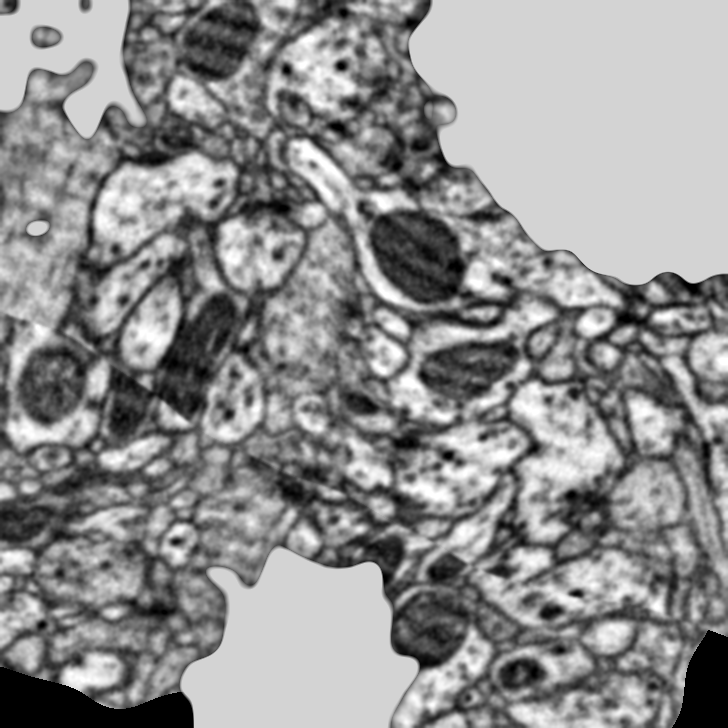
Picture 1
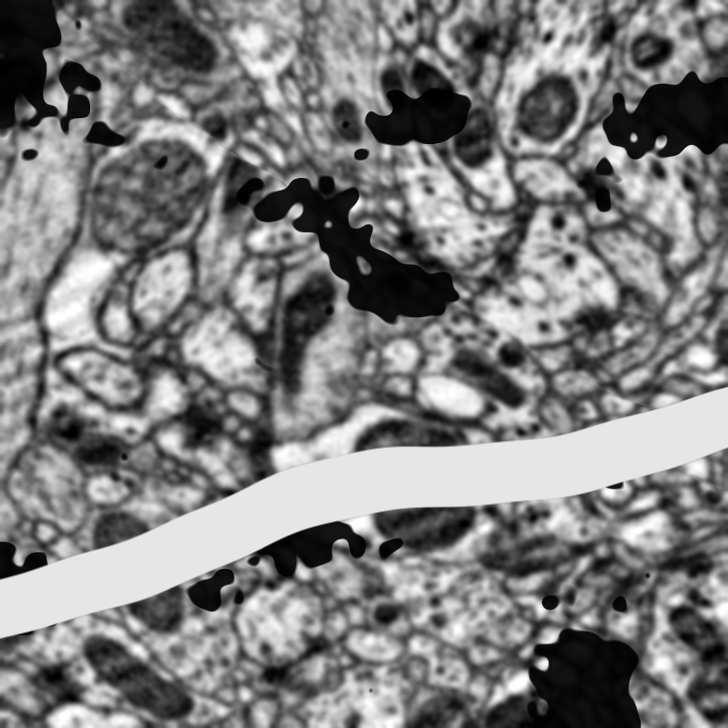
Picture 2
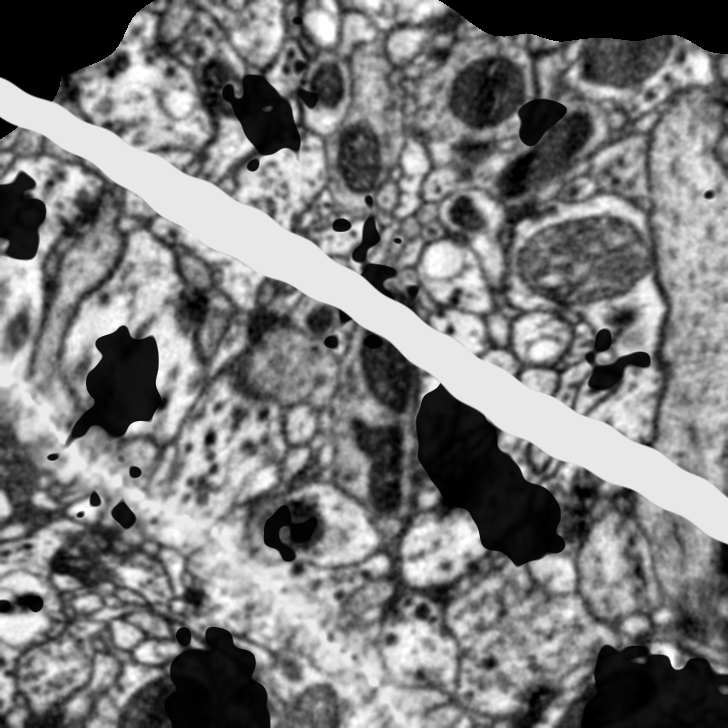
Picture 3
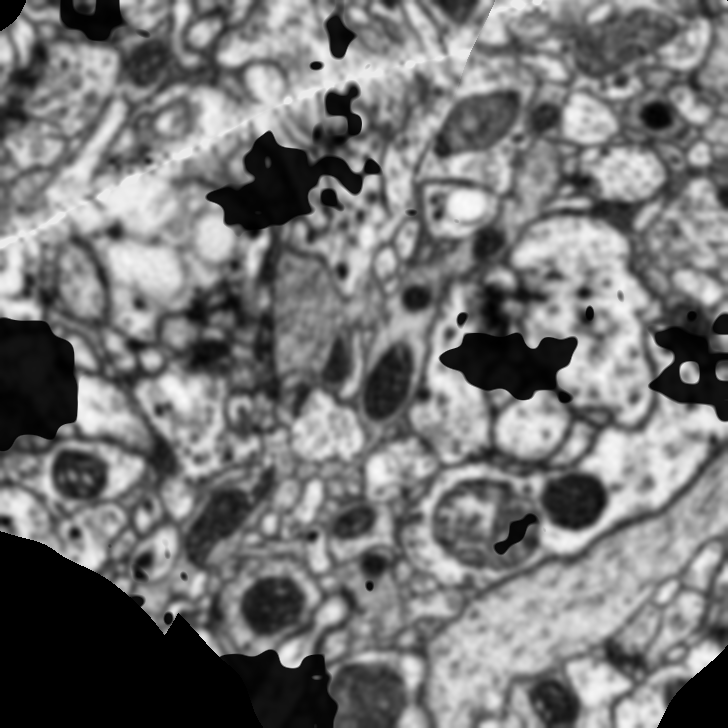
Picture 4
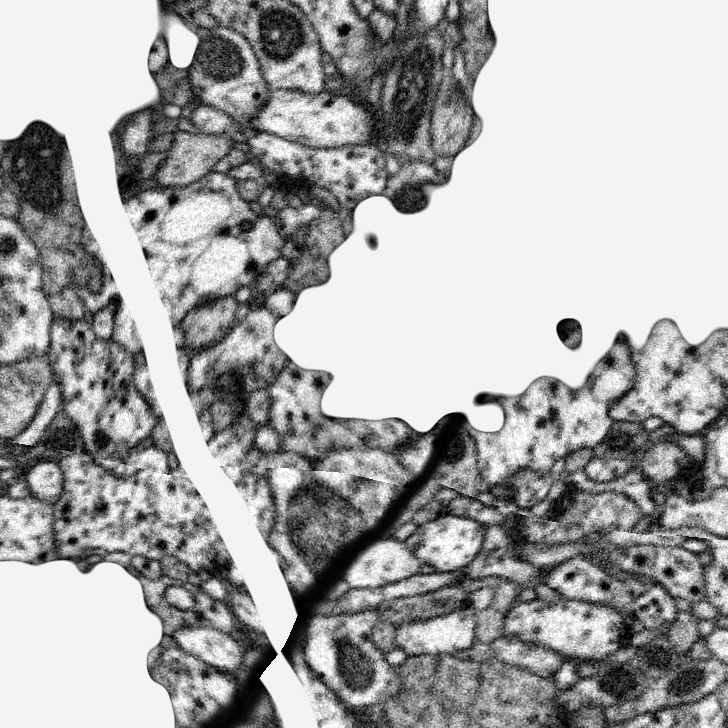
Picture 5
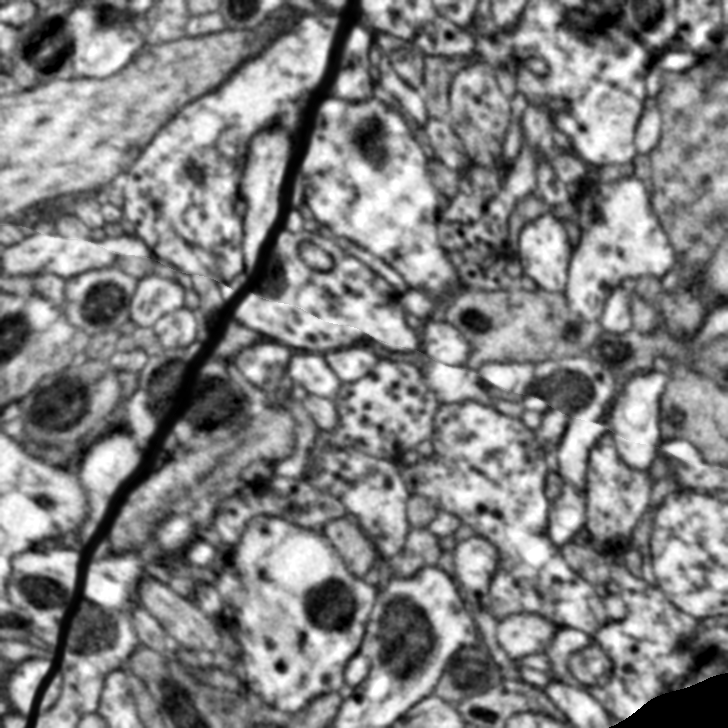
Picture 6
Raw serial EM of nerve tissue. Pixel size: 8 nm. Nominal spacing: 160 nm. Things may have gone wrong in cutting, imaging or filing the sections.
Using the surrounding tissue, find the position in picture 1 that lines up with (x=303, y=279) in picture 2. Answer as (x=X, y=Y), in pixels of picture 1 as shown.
(x=276, y=351)

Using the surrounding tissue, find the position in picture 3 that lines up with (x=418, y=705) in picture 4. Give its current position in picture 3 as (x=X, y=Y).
(x=671, y=66)

